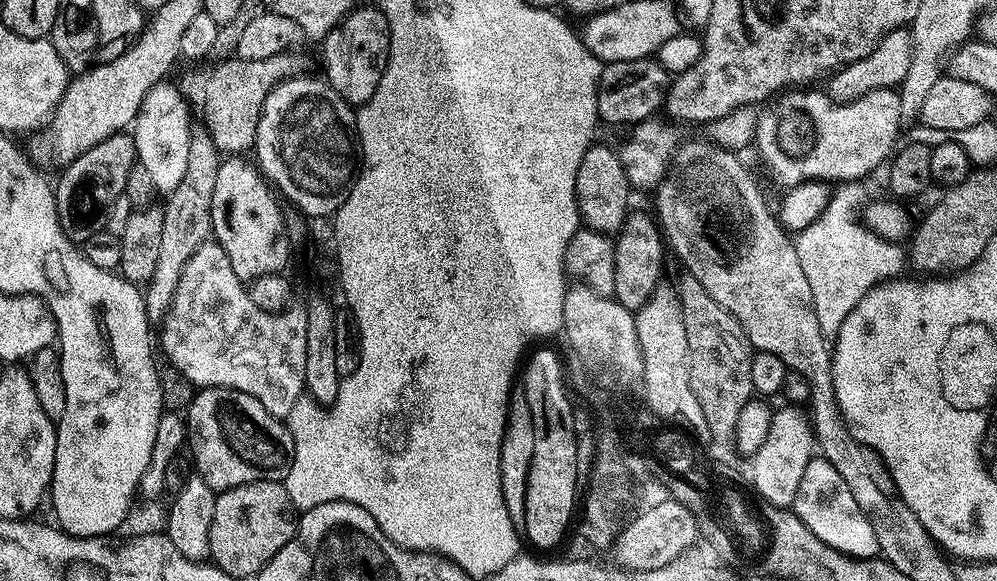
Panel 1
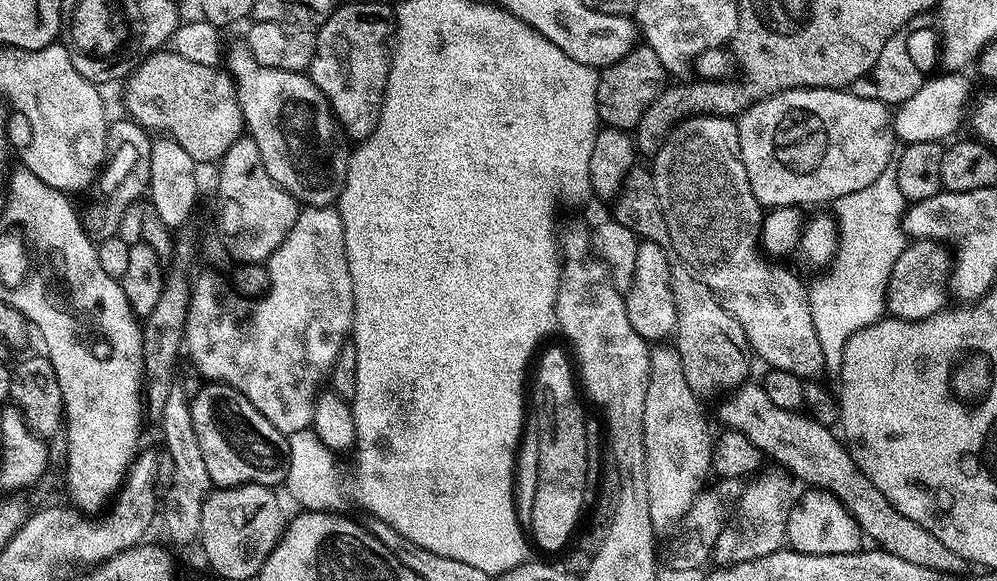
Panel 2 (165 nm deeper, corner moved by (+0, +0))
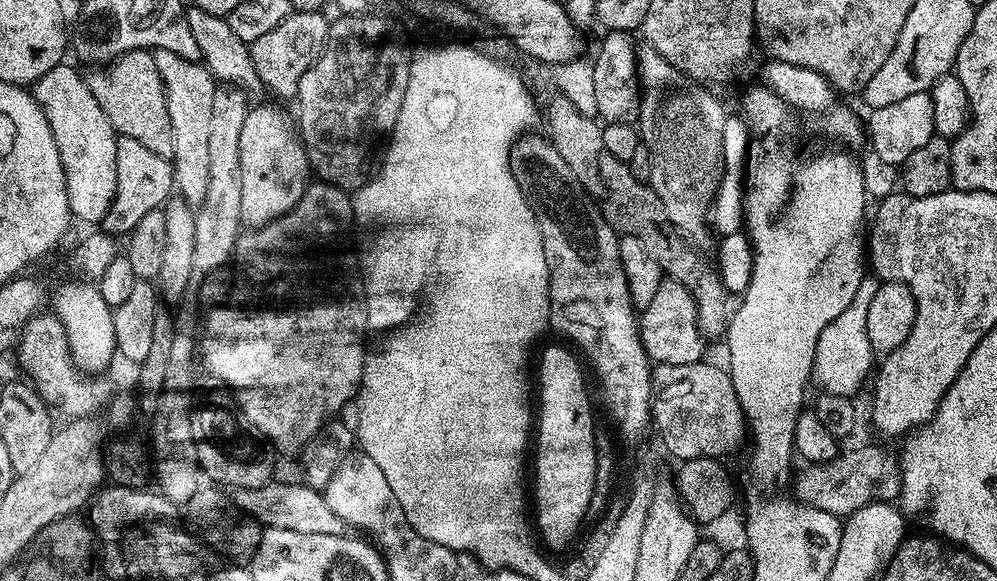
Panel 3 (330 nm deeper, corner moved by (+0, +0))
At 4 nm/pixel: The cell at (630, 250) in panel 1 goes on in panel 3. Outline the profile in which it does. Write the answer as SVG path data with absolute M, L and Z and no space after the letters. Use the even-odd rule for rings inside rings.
M666 278L658 286L650 306L646 306L638 316L640 341L649 361L656 364L698 364L705 359L706 338L698 326L698 310L690 290L682 282Z

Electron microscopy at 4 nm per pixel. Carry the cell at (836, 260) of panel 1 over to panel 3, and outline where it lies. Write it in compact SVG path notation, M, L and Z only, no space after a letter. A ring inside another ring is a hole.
M865 275L850 306L846 306L846 310L842 310L842 314L838 314L838 318L831 320L822 330L812 363L812 380L820 392L855 397L860 383L867 378L868 371L869 376L873 371L874 353L870 346L870 337L866 334L866 314L870 311L870 302L880 286L881 281L875 275Z

